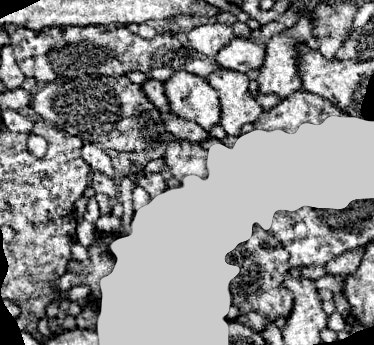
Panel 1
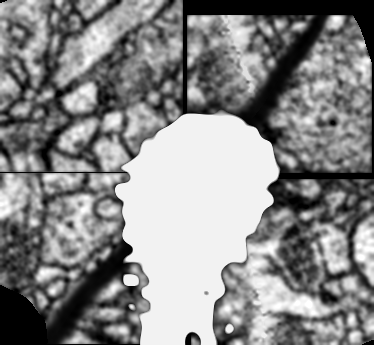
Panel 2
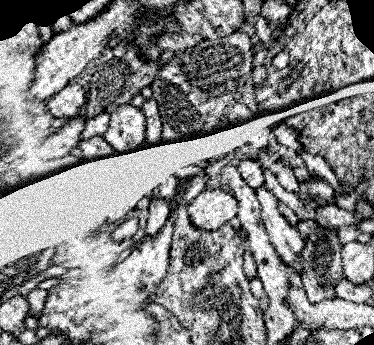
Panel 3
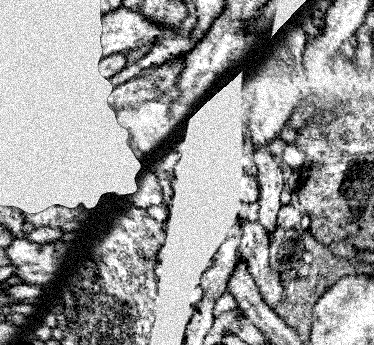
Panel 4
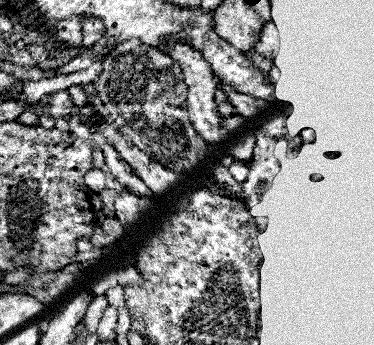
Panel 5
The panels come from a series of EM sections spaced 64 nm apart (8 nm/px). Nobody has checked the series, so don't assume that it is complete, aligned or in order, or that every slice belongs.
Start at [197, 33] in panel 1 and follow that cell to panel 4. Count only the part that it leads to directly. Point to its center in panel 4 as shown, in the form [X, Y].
[105, 68]

